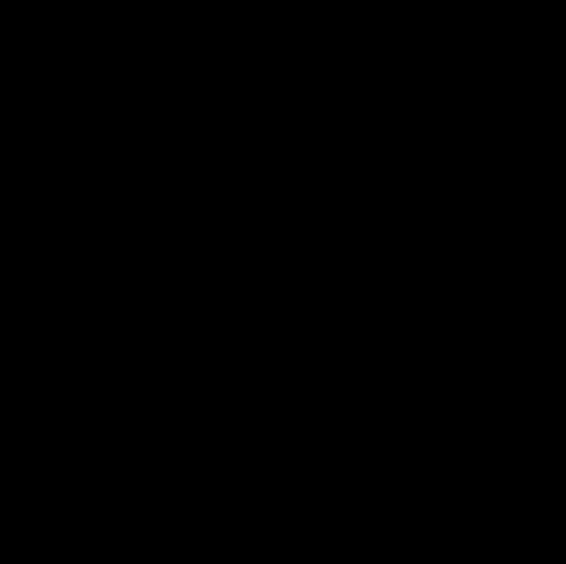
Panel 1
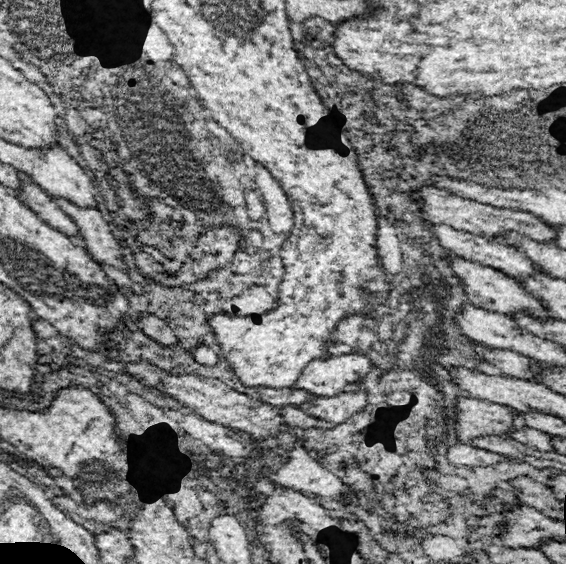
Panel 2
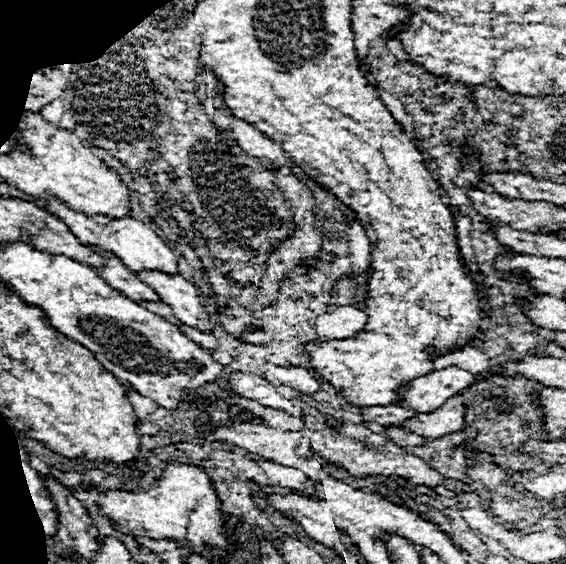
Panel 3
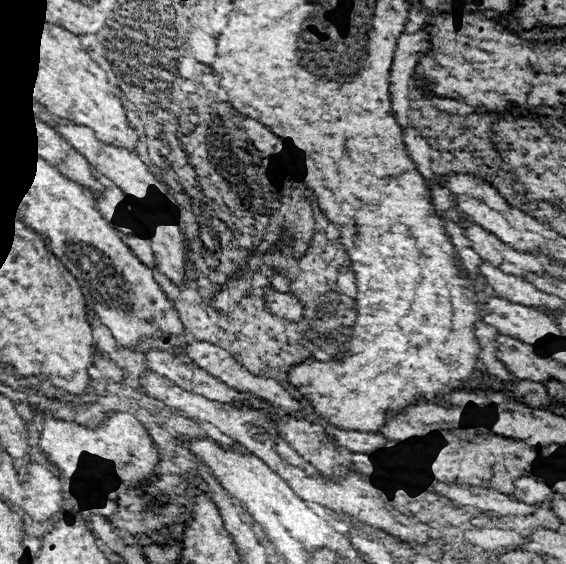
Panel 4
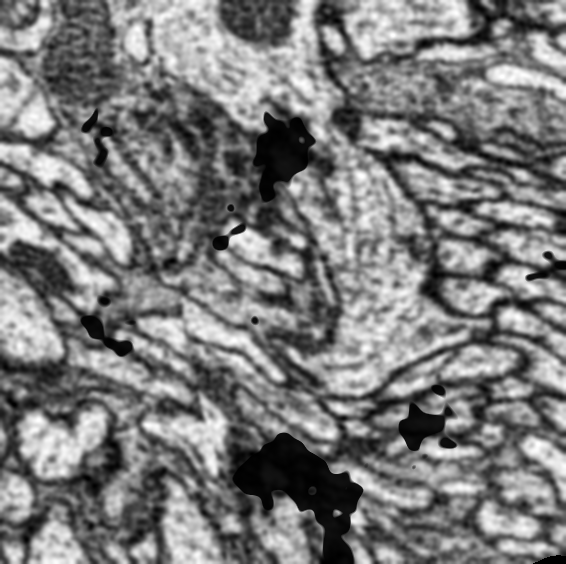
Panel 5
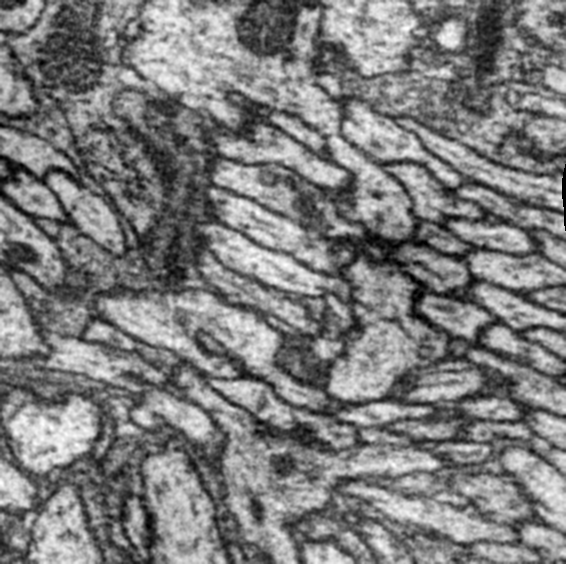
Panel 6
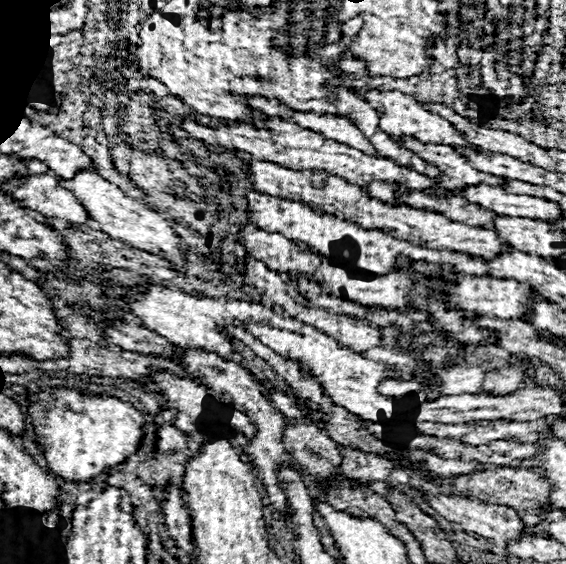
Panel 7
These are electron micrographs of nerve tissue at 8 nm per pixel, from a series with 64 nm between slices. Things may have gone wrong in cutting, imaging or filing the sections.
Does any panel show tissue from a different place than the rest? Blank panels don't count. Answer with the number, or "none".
none

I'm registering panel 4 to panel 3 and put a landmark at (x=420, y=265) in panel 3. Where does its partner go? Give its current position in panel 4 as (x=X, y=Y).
(x=404, y=293)

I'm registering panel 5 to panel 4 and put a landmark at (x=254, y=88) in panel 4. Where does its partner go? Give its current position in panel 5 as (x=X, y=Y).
(x=189, y=54)

